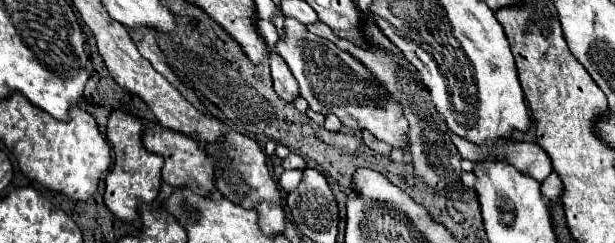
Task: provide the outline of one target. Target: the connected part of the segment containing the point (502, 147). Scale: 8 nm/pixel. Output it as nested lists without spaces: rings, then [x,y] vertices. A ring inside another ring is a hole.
[[[452,134],[452,142],[460,150],[460,156],[464,160],[472,162],[486,162],[486,160],[500,160],[504,158],[512,166],[516,166],[520,172],[536,178],[538,182],[544,180],[544,172],[552,170],[550,158],[546,152],[534,144],[534,142],[508,142],[508,140],[492,140],[486,144],[474,144],[468,142],[456,134]]]

